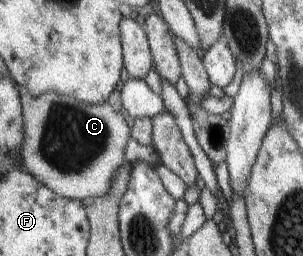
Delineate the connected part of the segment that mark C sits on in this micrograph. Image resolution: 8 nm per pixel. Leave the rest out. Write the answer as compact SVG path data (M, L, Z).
M18 87L20 92L22 116L24 122L24 140L22 146L18 148L16 162L30 172L38 182L48 186L50 190L79 201L86 198L96 198L104 196L110 192L109 183L112 174L126 160L124 151L128 138L130 138L129 118L124 112L114 110L107 102L101 105L83 103L68 95L59 95L55 92L34 97L26 88Z

